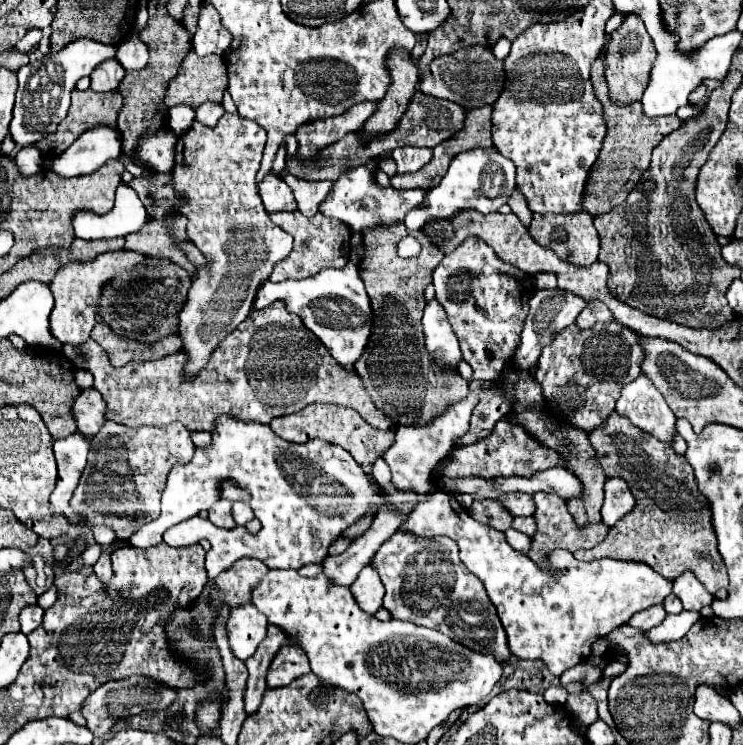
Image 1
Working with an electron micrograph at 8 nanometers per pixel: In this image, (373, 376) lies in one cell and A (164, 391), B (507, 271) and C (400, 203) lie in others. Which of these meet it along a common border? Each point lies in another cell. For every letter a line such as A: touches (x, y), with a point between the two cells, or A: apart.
A: touches (372, 398)
B: touches (434, 268)
C: touches (387, 226)

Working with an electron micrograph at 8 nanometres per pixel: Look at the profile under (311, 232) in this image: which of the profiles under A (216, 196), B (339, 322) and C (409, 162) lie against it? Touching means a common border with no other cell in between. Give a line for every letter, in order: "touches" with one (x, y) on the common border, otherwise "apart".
A: touches (285, 232)
B: touches (310, 276)
C: apart

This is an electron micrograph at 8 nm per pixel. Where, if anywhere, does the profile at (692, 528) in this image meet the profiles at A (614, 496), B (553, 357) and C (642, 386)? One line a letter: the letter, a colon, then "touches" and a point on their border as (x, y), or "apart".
A: touches (632, 493)
B: touches (604, 421)
C: touches (641, 429)

